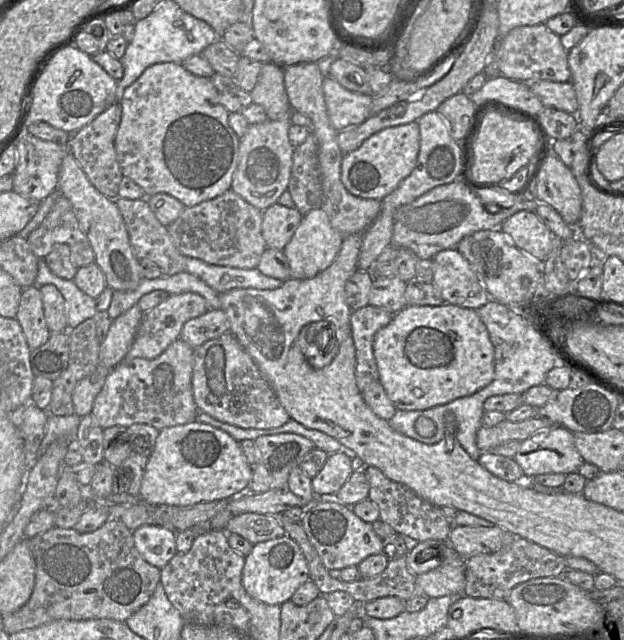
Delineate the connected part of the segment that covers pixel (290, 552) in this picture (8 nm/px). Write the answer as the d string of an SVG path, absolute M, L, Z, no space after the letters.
M284 535L253 545L245 556L242 570L242 585L254 599L269 605L282 605L291 600L295 591L309 580L309 570L298 544Z

